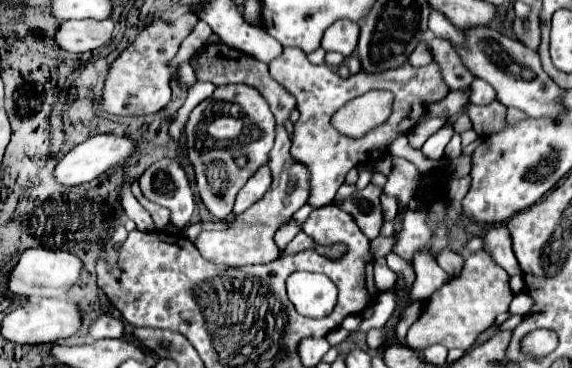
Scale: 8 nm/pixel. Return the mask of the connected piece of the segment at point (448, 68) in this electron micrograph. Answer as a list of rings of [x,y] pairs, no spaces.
[[[432,38],[426,42],[426,46],[442,72],[442,80],[446,82],[446,86],[450,90],[466,90],[472,86],[474,76],[470,76],[470,72],[464,70],[460,58],[456,56],[456,52],[452,50],[448,40]]]

